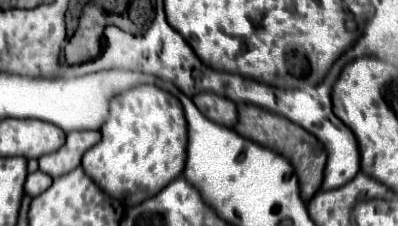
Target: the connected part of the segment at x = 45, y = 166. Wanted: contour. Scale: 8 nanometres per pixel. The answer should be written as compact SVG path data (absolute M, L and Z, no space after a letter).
M84 130L84 132L70 132L66 136L66 142L60 150L52 152L52 154L44 154L38 162L40 162L40 170L46 172L48 176L56 178L62 176L70 170L74 170L76 166L80 166L80 160L84 156L84 152L88 148L92 148L94 144L100 142L100 132L98 130Z

